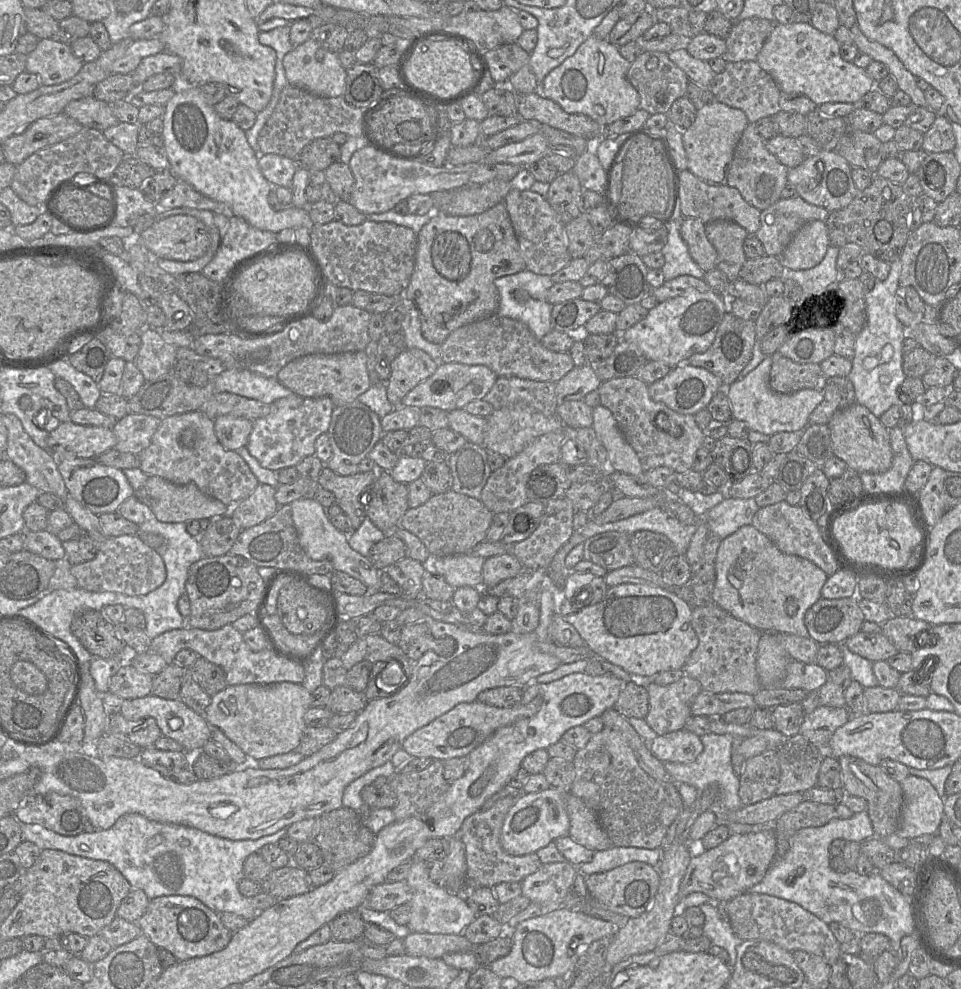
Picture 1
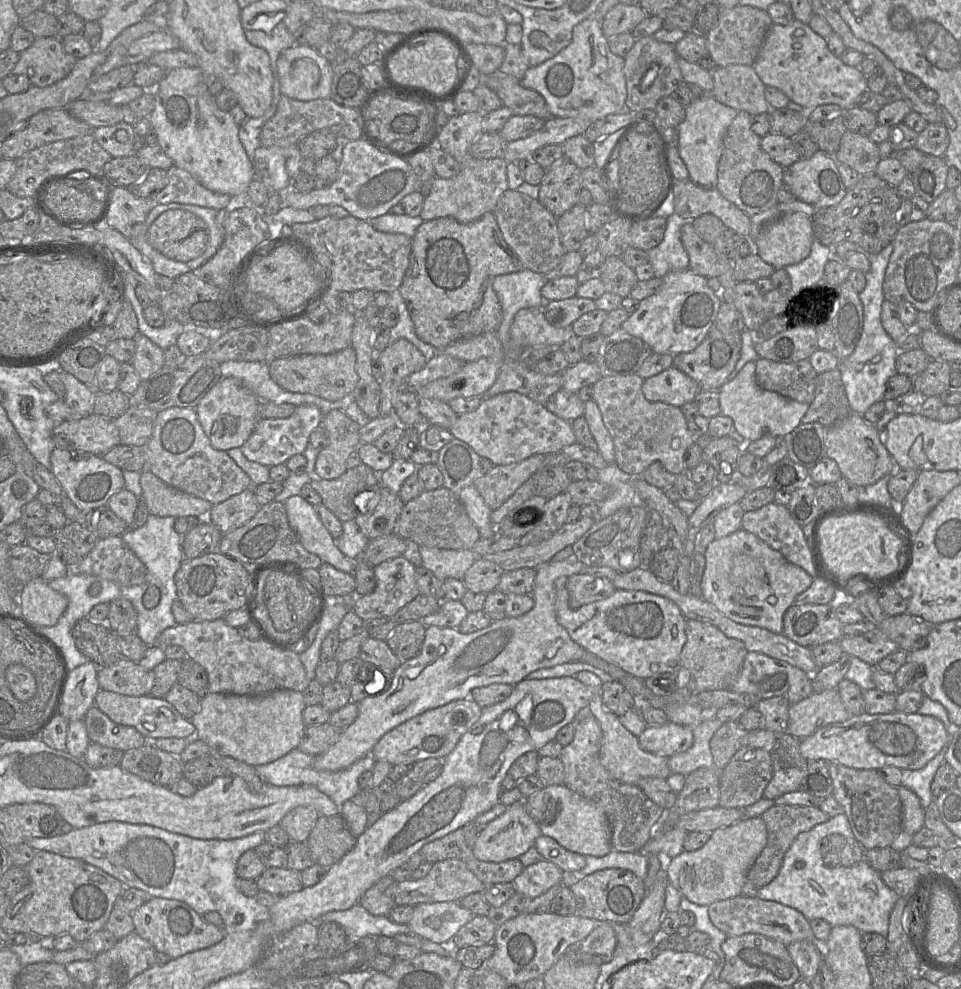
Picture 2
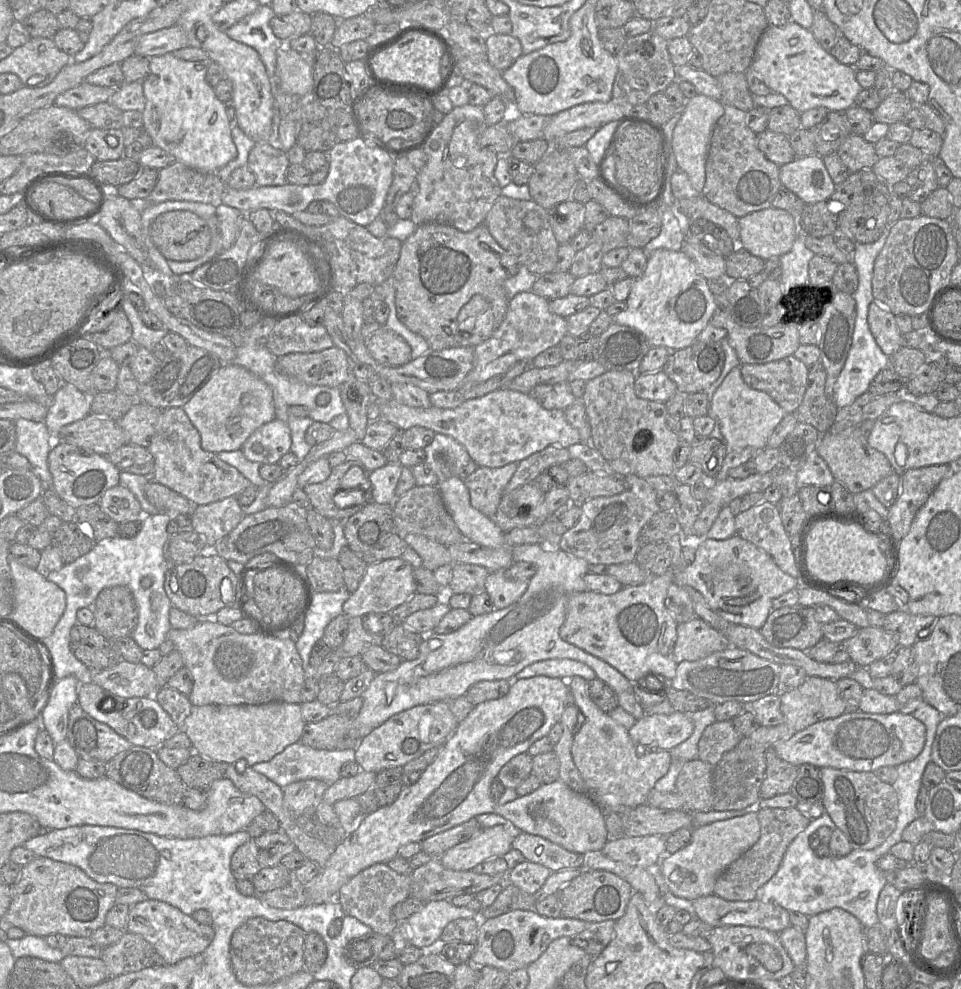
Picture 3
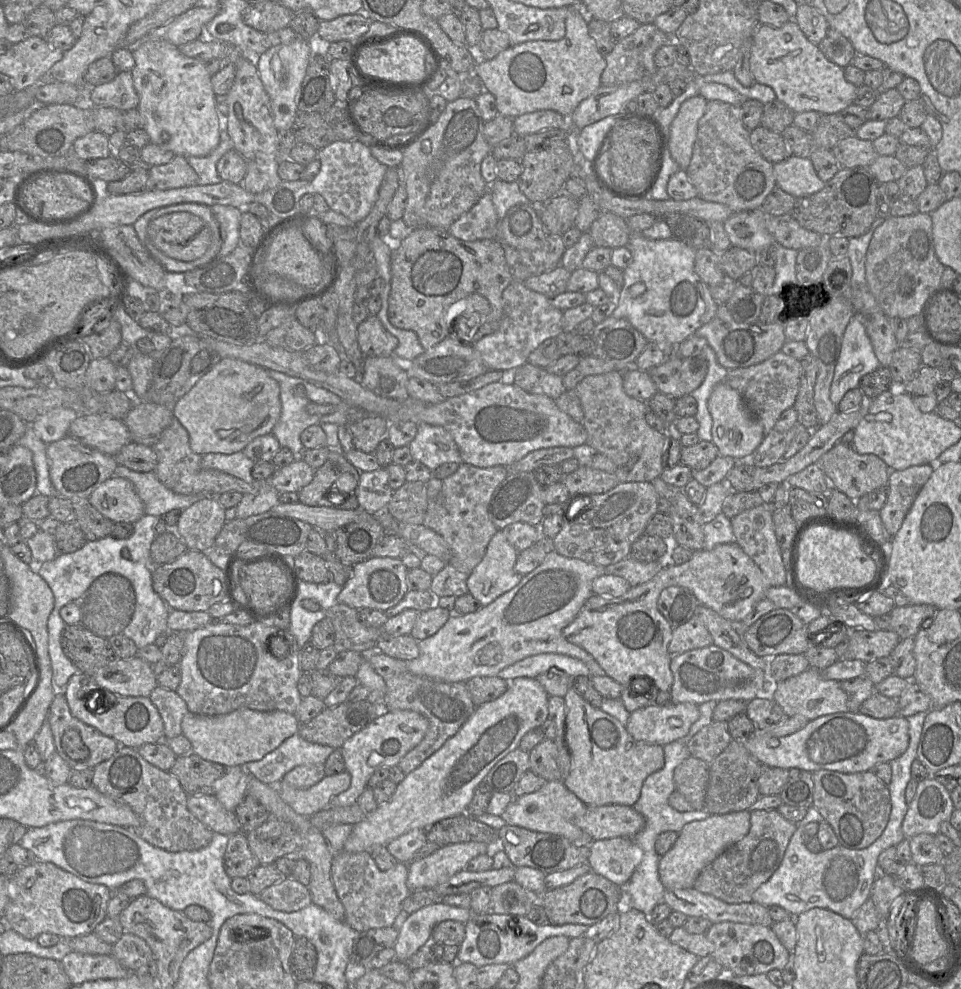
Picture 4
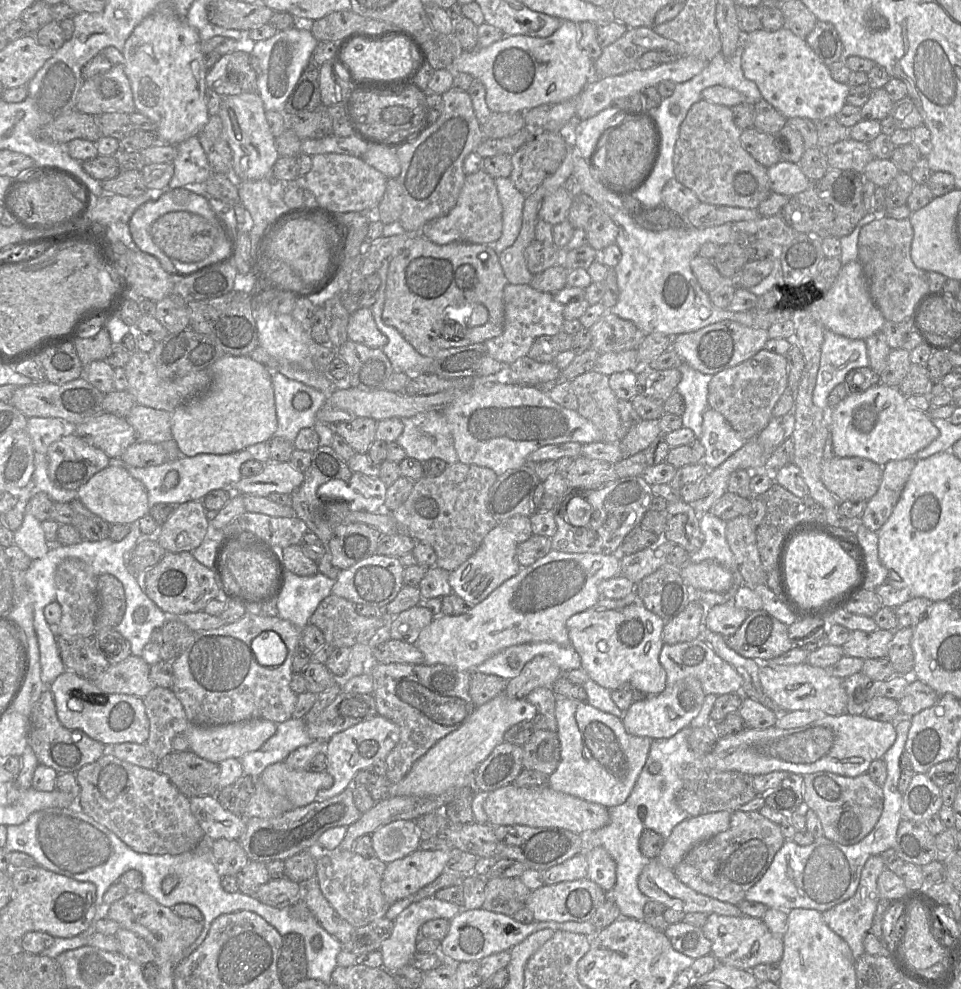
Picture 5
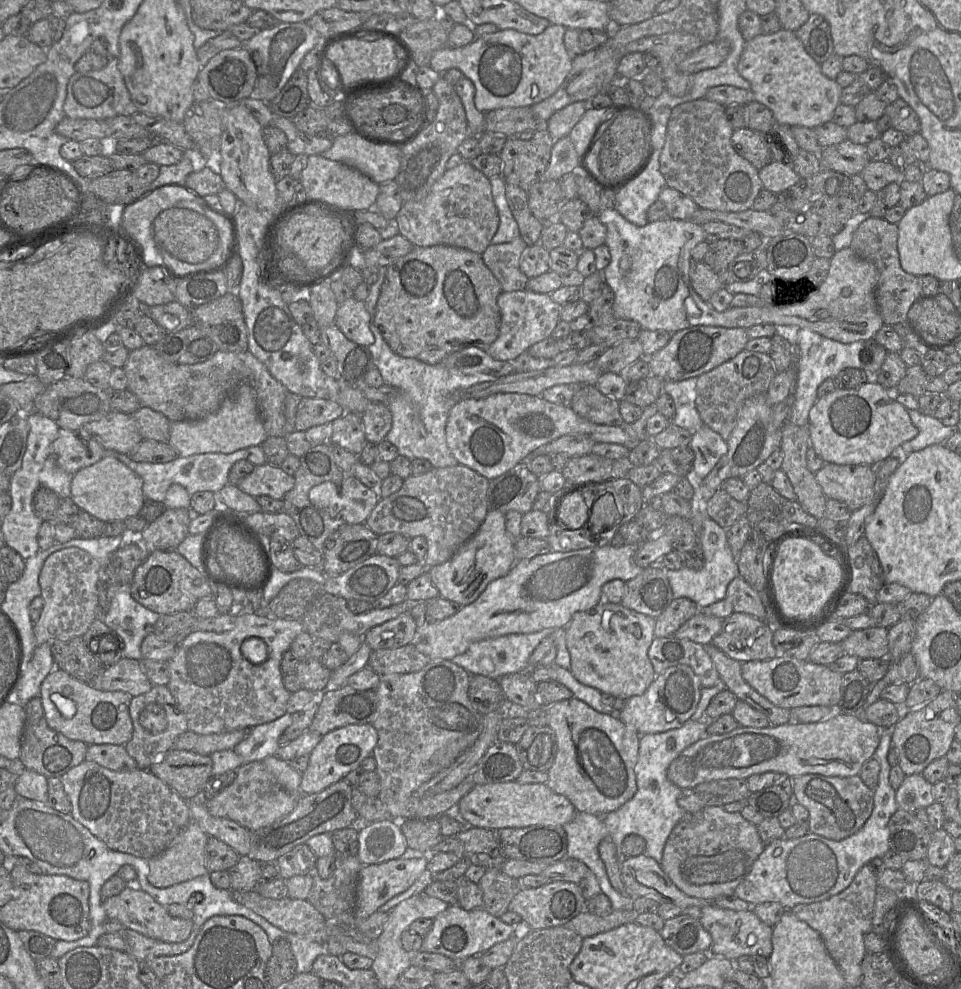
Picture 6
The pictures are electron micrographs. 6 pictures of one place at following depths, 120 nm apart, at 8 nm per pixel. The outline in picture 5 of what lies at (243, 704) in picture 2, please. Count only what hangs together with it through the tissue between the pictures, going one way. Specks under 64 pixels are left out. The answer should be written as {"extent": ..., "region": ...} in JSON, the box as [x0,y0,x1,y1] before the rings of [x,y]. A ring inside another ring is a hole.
{"extent":[186,719,277,763],"region":[[[266,719],[202,726],[188,723],[186,737],[189,750],[208,761],[220,763],[228,758],[240,758],[245,753],[259,749],[276,731],[277,723]]]}

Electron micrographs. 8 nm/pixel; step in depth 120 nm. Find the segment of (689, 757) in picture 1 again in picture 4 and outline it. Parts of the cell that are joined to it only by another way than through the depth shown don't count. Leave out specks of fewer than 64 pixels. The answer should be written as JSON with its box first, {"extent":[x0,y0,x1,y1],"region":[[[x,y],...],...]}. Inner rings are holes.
{"extent":[625,703,699,746],"region":[[[667,703],[647,706],[630,713],[625,725],[637,742],[664,746],[684,738],[699,718],[699,705]]]}

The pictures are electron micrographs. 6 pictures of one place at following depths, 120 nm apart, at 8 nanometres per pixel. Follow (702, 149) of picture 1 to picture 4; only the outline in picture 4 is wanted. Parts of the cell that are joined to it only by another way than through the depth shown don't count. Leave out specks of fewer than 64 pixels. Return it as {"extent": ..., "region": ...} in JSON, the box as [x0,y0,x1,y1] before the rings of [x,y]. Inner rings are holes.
{"extent":[669,95,707,170],"region":[[[701,95],[686,100],[671,124],[669,149],[681,169],[686,170],[690,164],[698,122],[705,113],[707,102]]]}

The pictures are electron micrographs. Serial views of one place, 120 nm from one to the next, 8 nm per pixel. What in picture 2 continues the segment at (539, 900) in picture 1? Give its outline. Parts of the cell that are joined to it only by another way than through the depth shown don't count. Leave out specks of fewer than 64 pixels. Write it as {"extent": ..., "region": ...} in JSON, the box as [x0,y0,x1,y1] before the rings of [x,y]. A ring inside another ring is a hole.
{"extent":[512,860,564,899],"region":[[[543,860],[524,867],[512,884],[517,893],[533,899],[559,884],[563,876],[564,872],[558,866]]]}

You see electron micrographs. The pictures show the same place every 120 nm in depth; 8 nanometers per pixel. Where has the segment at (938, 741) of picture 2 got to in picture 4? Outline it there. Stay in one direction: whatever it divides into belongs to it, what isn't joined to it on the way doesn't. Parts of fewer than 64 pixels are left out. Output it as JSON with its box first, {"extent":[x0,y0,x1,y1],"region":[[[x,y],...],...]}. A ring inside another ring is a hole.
{"extent":[744,711,909,774],"region":[[[846,711],[818,717],[801,730],[784,737],[773,737],[756,730],[744,745],[763,766],[796,768],[811,773],[829,770],[852,774],[870,771],[880,763],[890,763],[905,753],[909,740],[906,717],[897,714],[888,719],[876,719],[859,711]]]}

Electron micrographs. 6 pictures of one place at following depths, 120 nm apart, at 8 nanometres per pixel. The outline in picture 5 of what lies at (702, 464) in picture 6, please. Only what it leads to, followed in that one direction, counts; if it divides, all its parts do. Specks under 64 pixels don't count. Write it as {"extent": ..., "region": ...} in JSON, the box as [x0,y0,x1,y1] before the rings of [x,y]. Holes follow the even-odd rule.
{"extent":[699,408,747,470],"region":[[[707,408],[703,415],[702,435],[699,439],[705,448],[703,464],[714,470],[739,450],[747,440],[737,433],[725,417]]]}

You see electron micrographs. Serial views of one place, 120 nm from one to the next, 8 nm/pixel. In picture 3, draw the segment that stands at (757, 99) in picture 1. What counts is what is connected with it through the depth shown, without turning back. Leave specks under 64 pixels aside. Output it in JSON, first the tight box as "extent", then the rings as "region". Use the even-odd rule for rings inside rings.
{"extent":[717,73,755,113],"region":[[[724,73],[717,80],[721,87],[720,102],[723,105],[733,106],[746,113],[755,107],[744,73]]]}

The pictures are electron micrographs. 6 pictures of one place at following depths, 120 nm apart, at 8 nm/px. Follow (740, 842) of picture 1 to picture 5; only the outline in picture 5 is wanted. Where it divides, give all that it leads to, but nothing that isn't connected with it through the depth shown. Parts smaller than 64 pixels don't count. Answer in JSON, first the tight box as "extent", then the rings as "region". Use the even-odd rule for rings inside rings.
{"extent":[657,812,732,870],"region":[[[732,812],[703,813],[680,822],[666,839],[657,861],[673,870],[695,845],[726,831]]]}

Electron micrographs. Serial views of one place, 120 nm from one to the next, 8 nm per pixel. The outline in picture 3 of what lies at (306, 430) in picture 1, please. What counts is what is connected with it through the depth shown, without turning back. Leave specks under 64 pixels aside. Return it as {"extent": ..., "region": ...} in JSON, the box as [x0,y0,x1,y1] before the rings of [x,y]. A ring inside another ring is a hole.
{"extent":[241,418,291,464],"region":[[[275,418],[274,420],[257,428],[243,443],[241,450],[244,456],[259,464],[276,464],[281,457],[290,452],[291,432],[287,423]]]}

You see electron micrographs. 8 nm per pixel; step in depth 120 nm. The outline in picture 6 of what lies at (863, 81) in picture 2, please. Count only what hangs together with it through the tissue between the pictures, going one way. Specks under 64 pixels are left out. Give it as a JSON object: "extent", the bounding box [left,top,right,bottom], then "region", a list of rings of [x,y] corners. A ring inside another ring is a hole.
{"extent":[737,28,842,129],"region":[[[783,28],[773,34],[759,34],[746,41],[737,71],[750,83],[752,100],[766,106],[780,126],[814,129],[832,120],[840,104],[842,87],[827,78],[805,51],[795,33]]]}

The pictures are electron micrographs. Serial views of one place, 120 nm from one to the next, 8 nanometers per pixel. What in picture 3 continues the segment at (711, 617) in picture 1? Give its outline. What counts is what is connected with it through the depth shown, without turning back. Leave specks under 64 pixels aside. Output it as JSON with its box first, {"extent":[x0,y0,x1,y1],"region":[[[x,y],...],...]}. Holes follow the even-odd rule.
{"extent":[673,617,731,664],"region":[[[699,617],[678,624],[676,632],[673,654],[677,664],[682,661],[700,660],[731,647],[729,640],[722,633]]]}

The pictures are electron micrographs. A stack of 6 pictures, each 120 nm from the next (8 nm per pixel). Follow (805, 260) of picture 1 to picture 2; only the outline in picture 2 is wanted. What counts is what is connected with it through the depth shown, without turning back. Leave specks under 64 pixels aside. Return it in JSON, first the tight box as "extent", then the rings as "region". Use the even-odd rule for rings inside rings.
{"extent":[754,212,813,269],"region":[[[794,212],[764,225],[754,238],[754,252],[765,263],[781,269],[806,259],[813,241],[811,217]]]}

